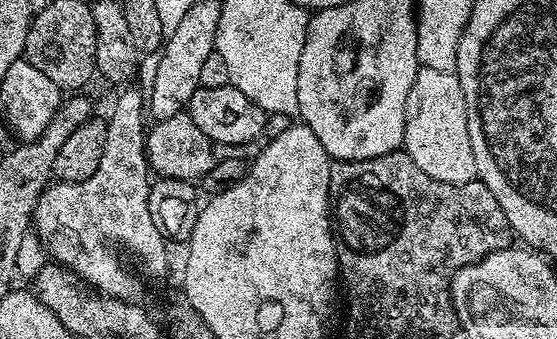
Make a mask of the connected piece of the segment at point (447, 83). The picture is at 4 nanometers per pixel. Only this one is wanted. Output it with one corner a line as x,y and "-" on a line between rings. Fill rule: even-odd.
426,66
418,69
415,84
411,84
411,93
407,96
403,150
435,180
463,184
477,178
475,152
471,150
467,128
467,100
463,96
463,84
459,84
454,71

